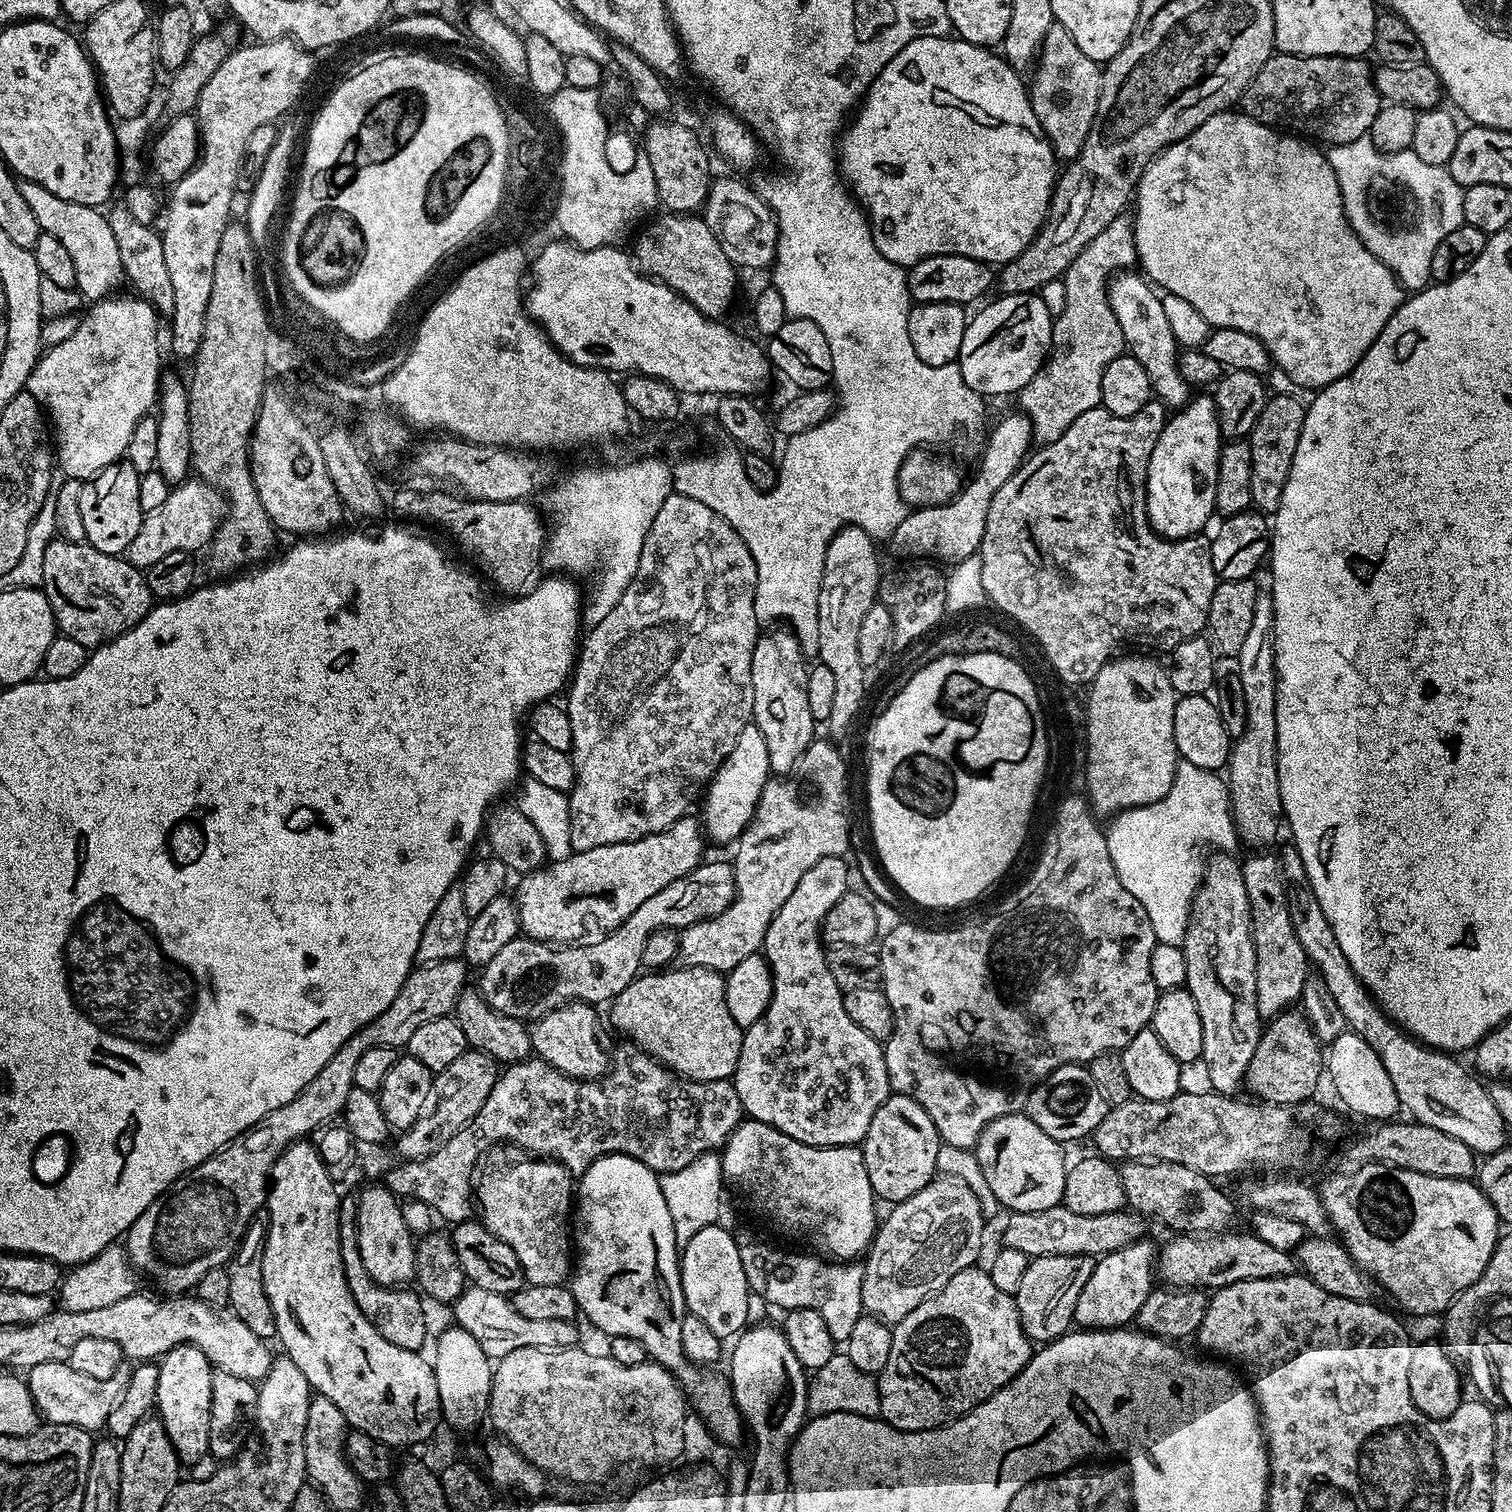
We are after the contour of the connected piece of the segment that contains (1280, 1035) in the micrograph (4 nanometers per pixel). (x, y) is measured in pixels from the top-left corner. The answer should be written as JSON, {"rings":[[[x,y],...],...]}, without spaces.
{"rings":[[[1285,1010],[1271,1017],[1261,1031],[1254,1058],[1250,1058],[1250,1066],[1244,1075],[1244,1084],[1256,1095],[1253,1097],[1257,1101],[1265,1104],[1303,1104],[1313,1099],[1320,1076],[1322,1080],[1325,1060],[1322,1045],[1303,1011]]]}

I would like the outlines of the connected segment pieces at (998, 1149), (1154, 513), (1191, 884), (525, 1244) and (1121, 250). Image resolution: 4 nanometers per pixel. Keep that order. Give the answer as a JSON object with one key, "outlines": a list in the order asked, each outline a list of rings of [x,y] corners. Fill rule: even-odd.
{"outlines":[[[[1023,1111],[1011,1112],[1002,1118],[994,1118],[977,1136],[975,1153],[986,1184],[990,1186],[997,1203],[1008,1207],[1009,1211],[1037,1212],[1038,1210],[1057,1207],[1064,1197],[1065,1174],[1068,1169],[1068,1157],[1064,1152],[1063,1143],[1054,1141],[1042,1126],[1038,1126]]],[[[1196,394],[1183,408],[1167,417],[1158,442],[1154,442],[1154,454],[1150,454],[1148,467],[1148,520],[1159,536],[1168,540],[1185,540],[1205,531],[1208,519],[1216,512],[1216,483],[1218,482],[1218,462],[1222,447],[1220,419],[1216,413],[1216,401],[1211,395]]],[[[1177,763],[1174,782],[1161,800],[1141,808],[1127,808],[1111,821],[1112,829],[1107,829],[1114,870],[1122,886],[1142,902],[1161,944],[1184,943],[1192,895],[1204,875],[1206,853],[1237,847],[1228,790],[1225,781],[1218,777],[1216,772],[1207,772],[1205,768]]],[[[520,1158],[524,1160],[516,1160],[513,1164],[508,1164],[505,1168],[492,1168],[489,1172],[479,1173],[478,1179],[474,1184],[474,1200],[478,1208],[478,1220],[483,1224],[486,1230],[490,1230],[490,1234],[494,1234],[502,1242],[506,1242],[506,1246],[510,1246],[514,1250],[514,1254],[518,1258],[521,1268],[524,1270],[524,1280],[528,1284],[537,1284],[538,1286],[554,1286],[555,1284],[564,1284],[570,1276],[570,1232],[564,1227],[569,1227],[570,1213],[574,1208],[574,1176],[569,1172],[559,1160],[550,1160],[547,1158]]],[[[1125,214],[1114,218],[1094,242],[1090,242],[1070,262],[1063,274],[1066,286],[1066,306],[1055,313],[1052,322],[1052,346],[1044,365],[1018,394],[1022,412],[1032,420],[1033,434],[1037,441],[1057,440],[1072,425],[1074,418],[1100,404],[1102,374],[1114,358],[1126,348],[1122,326],[1114,318],[1108,301],[1108,282],[1121,270],[1128,270],[1137,263],[1134,220]]]]}

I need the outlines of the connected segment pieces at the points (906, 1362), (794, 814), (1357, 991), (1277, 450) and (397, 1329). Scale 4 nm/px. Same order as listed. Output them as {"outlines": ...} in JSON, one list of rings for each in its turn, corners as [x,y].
{"outlines":[[[[980,1266],[962,1270],[892,1328],[890,1358],[886,1358],[886,1366],[878,1374],[879,1419],[903,1432],[942,1428],[972,1412],[999,1388],[1005,1388],[1032,1361],[1033,1355],[1034,1344],[1024,1332],[1015,1295],[998,1290],[991,1275]]],[[[822,738],[813,739],[812,745],[809,746],[803,754],[800,755],[800,761],[796,763],[790,775],[779,778],[770,778],[766,782],[766,786],[760,795],[760,801],[756,807],[756,812],[752,815],[752,820],[740,833],[735,841],[736,860],[734,859],[734,871],[736,873],[736,897],[730,902],[730,906],[726,906],[726,910],[722,910],[722,914],[718,914],[709,920],[703,920],[697,924],[692,924],[689,928],[680,932],[680,951],[679,959],[683,961],[689,968],[708,968],[711,972],[719,972],[727,974],[731,972],[734,966],[738,966],[738,962],[742,962],[742,958],[750,958],[757,955],[764,947],[764,935],[770,926],[770,922],[774,918],[774,914],[778,914],[778,910],[782,910],[782,902],[786,902],[786,898],[790,898],[790,894],[794,894],[794,886],[798,886],[798,882],[802,882],[802,874],[806,874],[806,870],[810,870],[810,866],[814,866],[814,862],[822,862],[822,858],[834,858],[835,856],[844,856],[848,848],[848,768],[844,765],[844,760],[840,757],[840,748],[835,743],[829,742]]],[[[1289,850],[1279,853],[1278,859],[1284,875],[1290,922],[1294,926],[1294,934],[1298,934],[1298,942],[1302,942],[1302,950],[1308,955],[1309,965],[1315,975],[1326,982],[1326,990],[1330,990],[1338,1010],[1342,1010],[1345,1025],[1359,1034],[1378,1058],[1382,1058],[1382,1066],[1386,1066],[1386,1074],[1390,1074],[1390,1082],[1394,1082],[1394,1094],[1398,1094],[1401,1109],[1405,1113],[1408,1111],[1415,1123],[1434,1126],[1434,1130],[1450,1134],[1450,1138],[1464,1142],[1477,1155],[1496,1153],[1508,1142],[1508,1136],[1505,1136],[1504,1124],[1488,1124],[1488,1116],[1498,1117],[1498,1109],[1491,1101],[1487,1087],[1483,1083],[1480,1085],[1481,1081],[1471,1071],[1468,1073],[1456,1061],[1459,1059],[1455,1055],[1420,1043],[1388,1017],[1370,995],[1367,986],[1356,977],[1350,962],[1346,962],[1346,954],[1342,954],[1342,946],[1338,946],[1338,938],[1334,938],[1334,930],[1330,930],[1330,922],[1326,922],[1326,914],[1322,914],[1322,906],[1318,906],[1318,898],[1308,885],[1306,866],[1300,853]]],[[[1276,396],[1265,403],[1262,414],[1250,437],[1252,469],[1250,470],[1250,494],[1252,508],[1261,514],[1275,514],[1282,502],[1282,490],[1288,481],[1290,466],[1294,462],[1294,450],[1298,450],[1298,438],[1302,434],[1306,408],[1292,396]]],[[[346,1238],[341,1241],[341,1252],[344,1273],[348,1278],[348,1288],[367,1320],[376,1326],[382,1338],[386,1338],[386,1342],[394,1346],[402,1346],[411,1352],[418,1352],[424,1340],[422,1310],[420,1310],[421,1297],[414,1290],[414,1293],[410,1291],[410,1288],[386,1288],[374,1283],[366,1274],[355,1243],[351,1239]]]]}

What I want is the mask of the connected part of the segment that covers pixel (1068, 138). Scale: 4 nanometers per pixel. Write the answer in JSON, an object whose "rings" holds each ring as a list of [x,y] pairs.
{"rings":[[[1054,26],[1042,42],[1035,72],[1032,84],[1030,80],[1032,109],[1045,138],[1052,143],[1052,151],[1061,161],[1071,162],[1082,150],[1098,110],[1101,65],[1078,50],[1078,42],[1066,29]]]}

